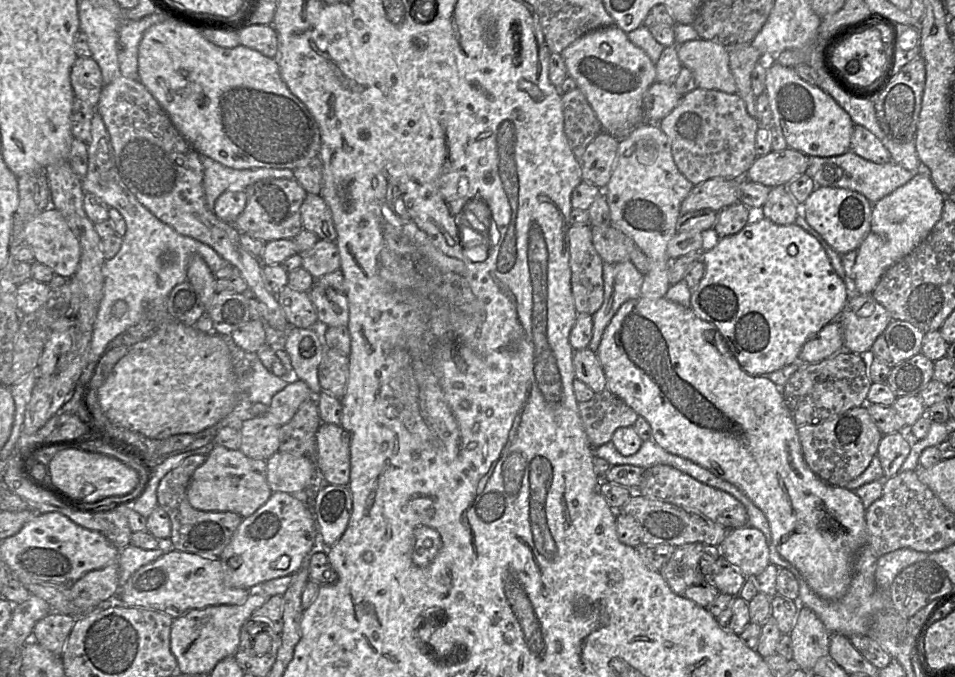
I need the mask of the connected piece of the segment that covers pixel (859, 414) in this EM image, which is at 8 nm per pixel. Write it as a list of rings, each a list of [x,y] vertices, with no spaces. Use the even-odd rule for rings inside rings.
[[[866,405],[849,409],[820,423],[801,425],[797,433],[807,466],[821,480],[839,487],[845,487],[868,467],[883,436]]]

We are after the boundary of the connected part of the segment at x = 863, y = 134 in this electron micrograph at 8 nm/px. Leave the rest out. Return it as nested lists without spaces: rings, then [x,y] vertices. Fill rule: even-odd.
[[[854,125],[849,151],[878,164],[888,163],[892,160],[890,152],[882,142],[861,125]]]

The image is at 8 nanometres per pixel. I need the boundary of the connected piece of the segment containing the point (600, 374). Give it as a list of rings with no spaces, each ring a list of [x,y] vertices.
[[[590,348],[577,350],[573,354],[575,378],[584,382],[594,393],[606,389],[604,370],[595,352]]]

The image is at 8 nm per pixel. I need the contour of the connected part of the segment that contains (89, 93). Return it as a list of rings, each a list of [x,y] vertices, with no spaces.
[[[78,57],[70,72],[71,85],[76,98],[96,108],[103,88],[103,76],[92,57]]]

